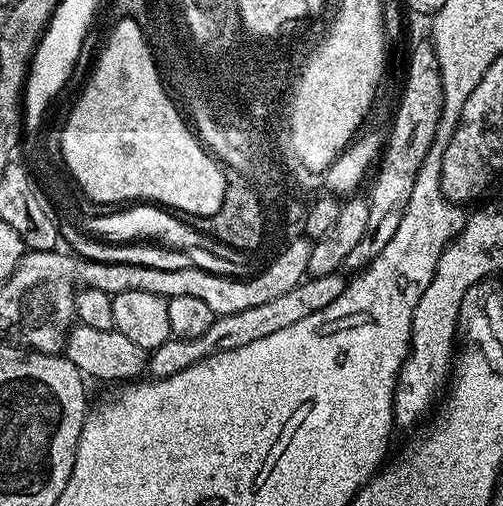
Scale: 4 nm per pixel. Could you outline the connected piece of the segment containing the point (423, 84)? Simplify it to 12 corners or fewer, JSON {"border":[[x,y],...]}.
{"border":[[431,40],[408,57],[362,239],[363,271],[394,239],[437,144],[442,79]]}

